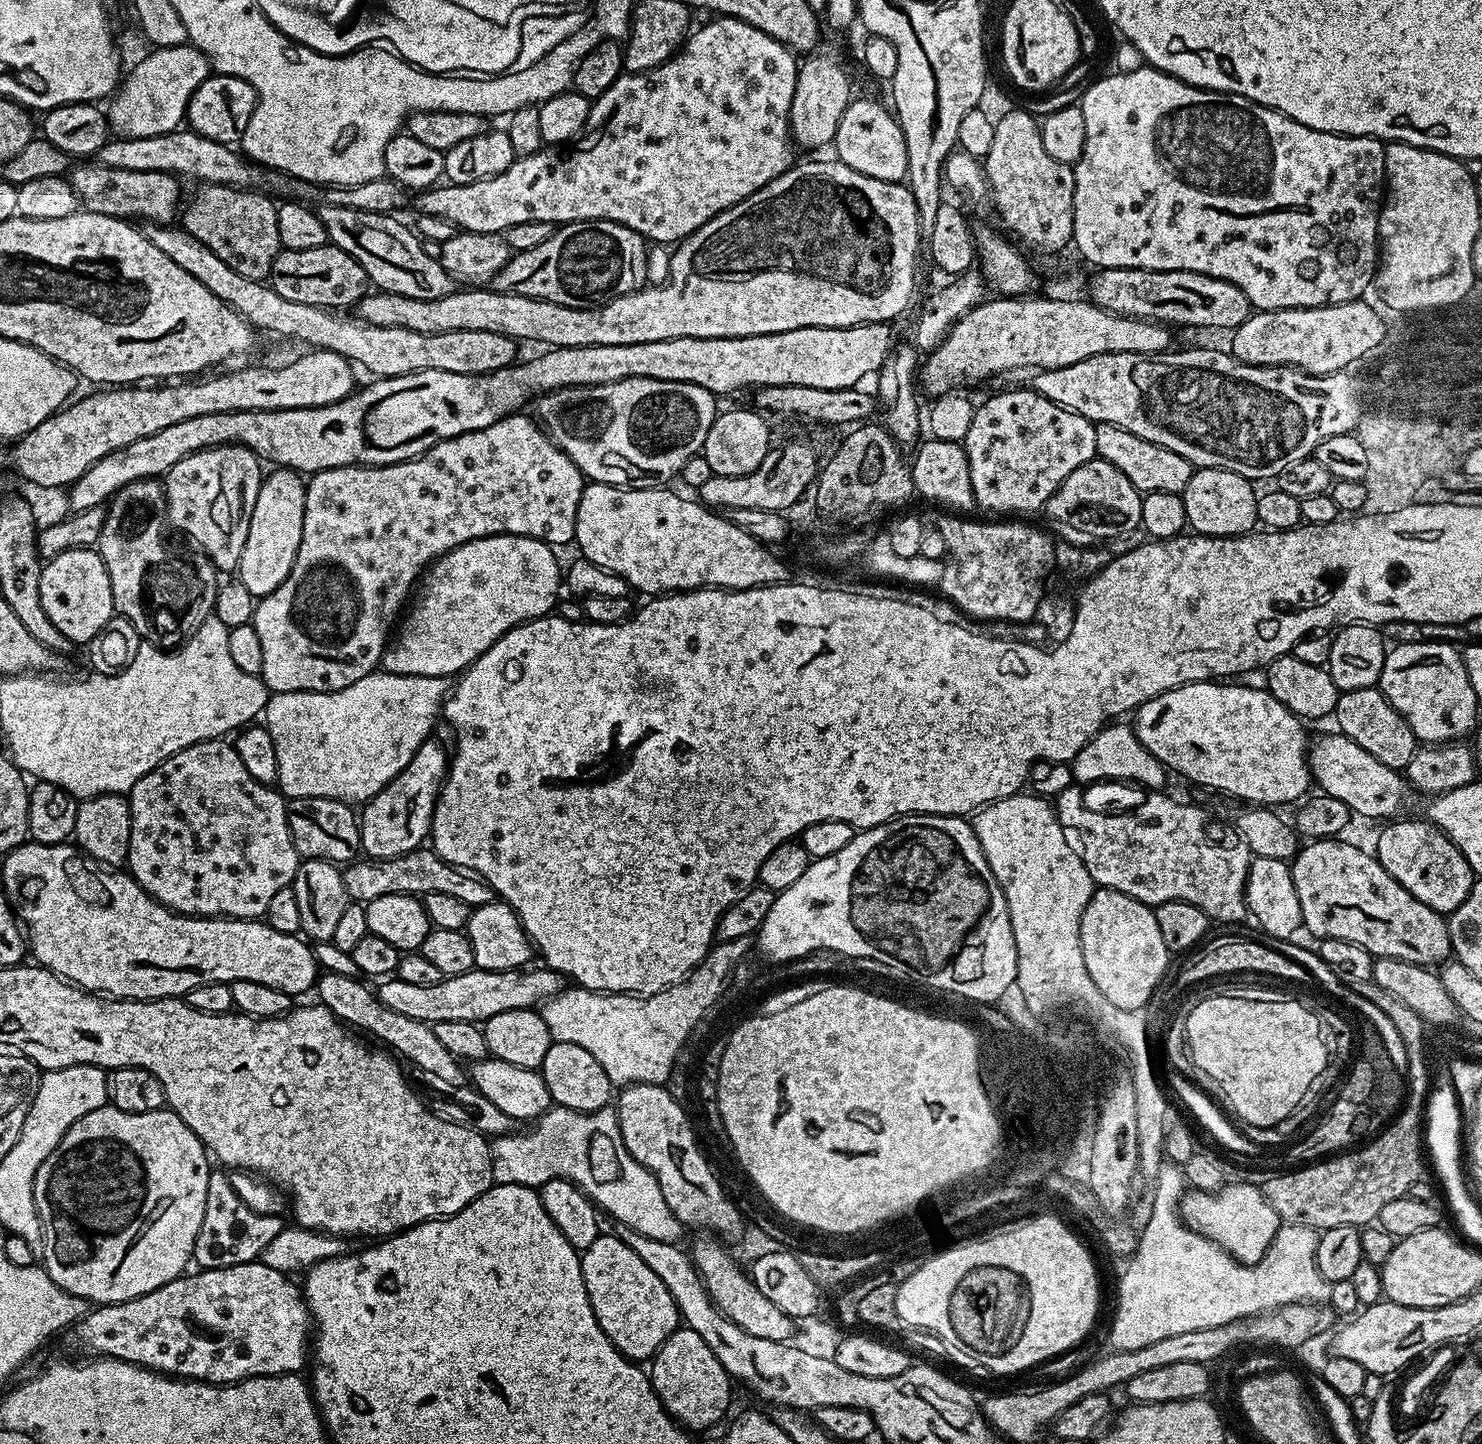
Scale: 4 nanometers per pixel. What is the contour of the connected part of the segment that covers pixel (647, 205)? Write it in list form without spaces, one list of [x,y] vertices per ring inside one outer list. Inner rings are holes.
[[[720,16],[713,20],[716,20],[713,24],[708,24],[697,32],[693,31],[683,43],[683,47],[664,64],[648,72],[621,74],[600,97],[591,101],[584,129],[575,140],[563,146],[548,146],[530,156],[519,157],[502,174],[482,182],[445,183],[443,186],[433,186],[421,191],[417,195],[420,197],[416,200],[417,206],[420,207],[419,211],[425,216],[442,218],[466,232],[502,234],[510,226],[518,226],[518,222],[550,222],[553,226],[559,226],[570,224],[574,220],[613,220],[634,230],[643,236],[645,241],[655,242],[657,245],[672,246],[686,239],[691,232],[696,232],[706,222],[710,222],[710,218],[722,214],[727,208],[733,208],[735,204],[742,202],[774,178],[778,178],[794,163],[792,157],[794,141],[788,127],[788,115],[794,102],[797,53],[782,42],[770,38],[770,34],[762,34],[762,30],[732,16]]]

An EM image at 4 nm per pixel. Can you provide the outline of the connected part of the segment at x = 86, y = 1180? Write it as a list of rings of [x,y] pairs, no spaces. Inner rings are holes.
[[[105,1106],[78,1118],[78,1122],[74,1122],[74,1126],[66,1130],[62,1142],[54,1146],[54,1154],[50,1154],[50,1158],[46,1158],[42,1166],[38,1166],[34,1178],[34,1202],[44,1231],[42,1267],[50,1274],[50,1278],[54,1278],[59,1288],[88,1301],[92,1306],[130,1302],[142,1294],[158,1290],[158,1286],[166,1286],[166,1282],[185,1275],[187,1268],[184,1267],[192,1260],[194,1242],[198,1238],[198,1229],[202,1227],[202,1218],[206,1214],[206,1186],[210,1171],[208,1160],[210,1161],[209,1153],[194,1134],[194,1130],[190,1130],[190,1126],[186,1126],[186,1122],[182,1122],[182,1118],[178,1118],[178,1114],[170,1110],[130,1114]]]

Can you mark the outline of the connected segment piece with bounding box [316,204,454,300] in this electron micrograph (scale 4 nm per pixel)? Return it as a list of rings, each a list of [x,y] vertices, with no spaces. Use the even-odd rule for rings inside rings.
[[[332,204],[319,205],[317,216],[324,226],[331,245],[342,249],[354,258],[367,279],[381,292],[402,294],[406,298],[437,300],[454,291],[452,276],[439,260],[423,253],[423,240],[411,227],[396,220],[395,215],[370,214],[366,210],[334,207]]]

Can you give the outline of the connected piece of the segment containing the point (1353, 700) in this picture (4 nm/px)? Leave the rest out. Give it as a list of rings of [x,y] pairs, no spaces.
[[[1379,687],[1341,692],[1336,703],[1335,720],[1337,724],[1335,727],[1343,735],[1358,742],[1358,746],[1362,746],[1366,754],[1378,758],[1382,766],[1402,770],[1410,762],[1410,758],[1414,758],[1418,747],[1414,730],[1410,730],[1406,718],[1402,718],[1402,714],[1398,714],[1394,706],[1390,706],[1390,702],[1380,692]]]

